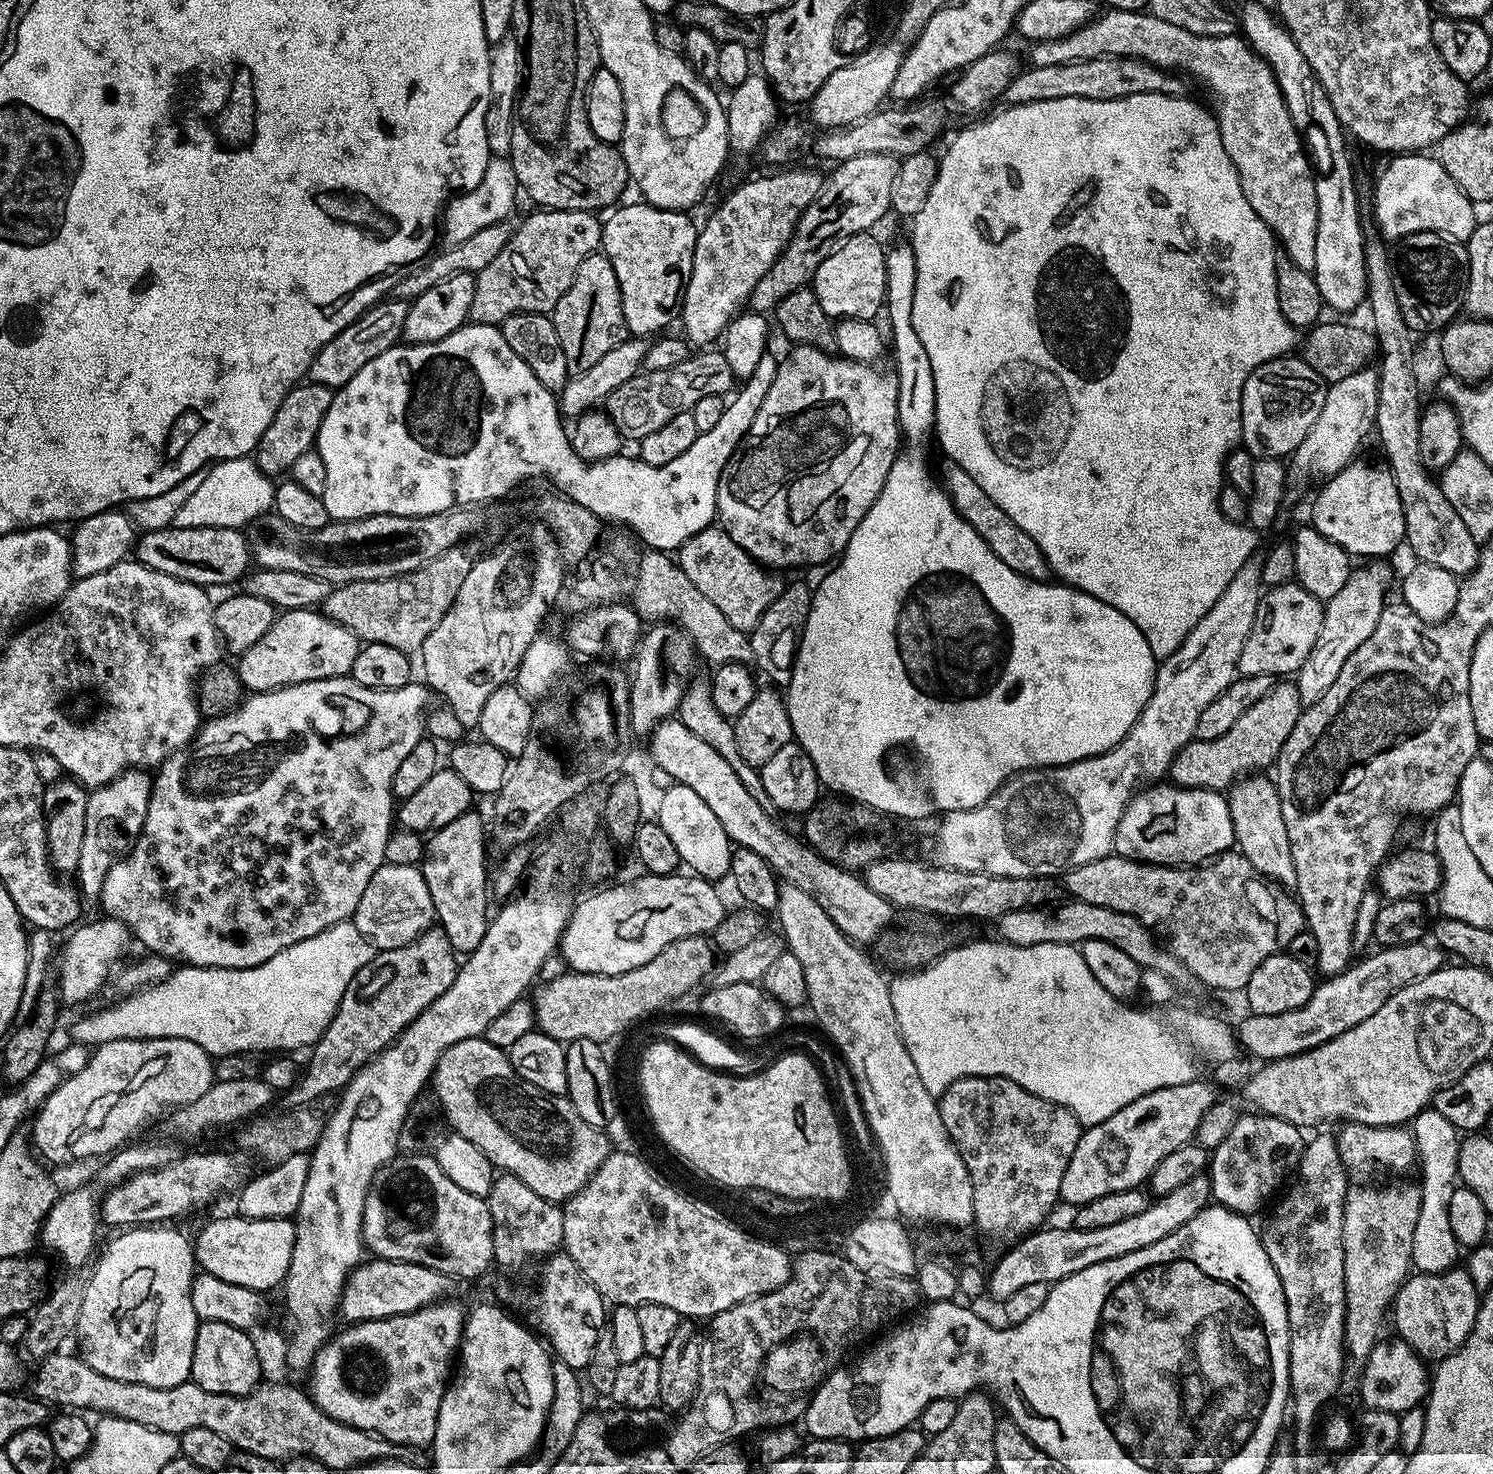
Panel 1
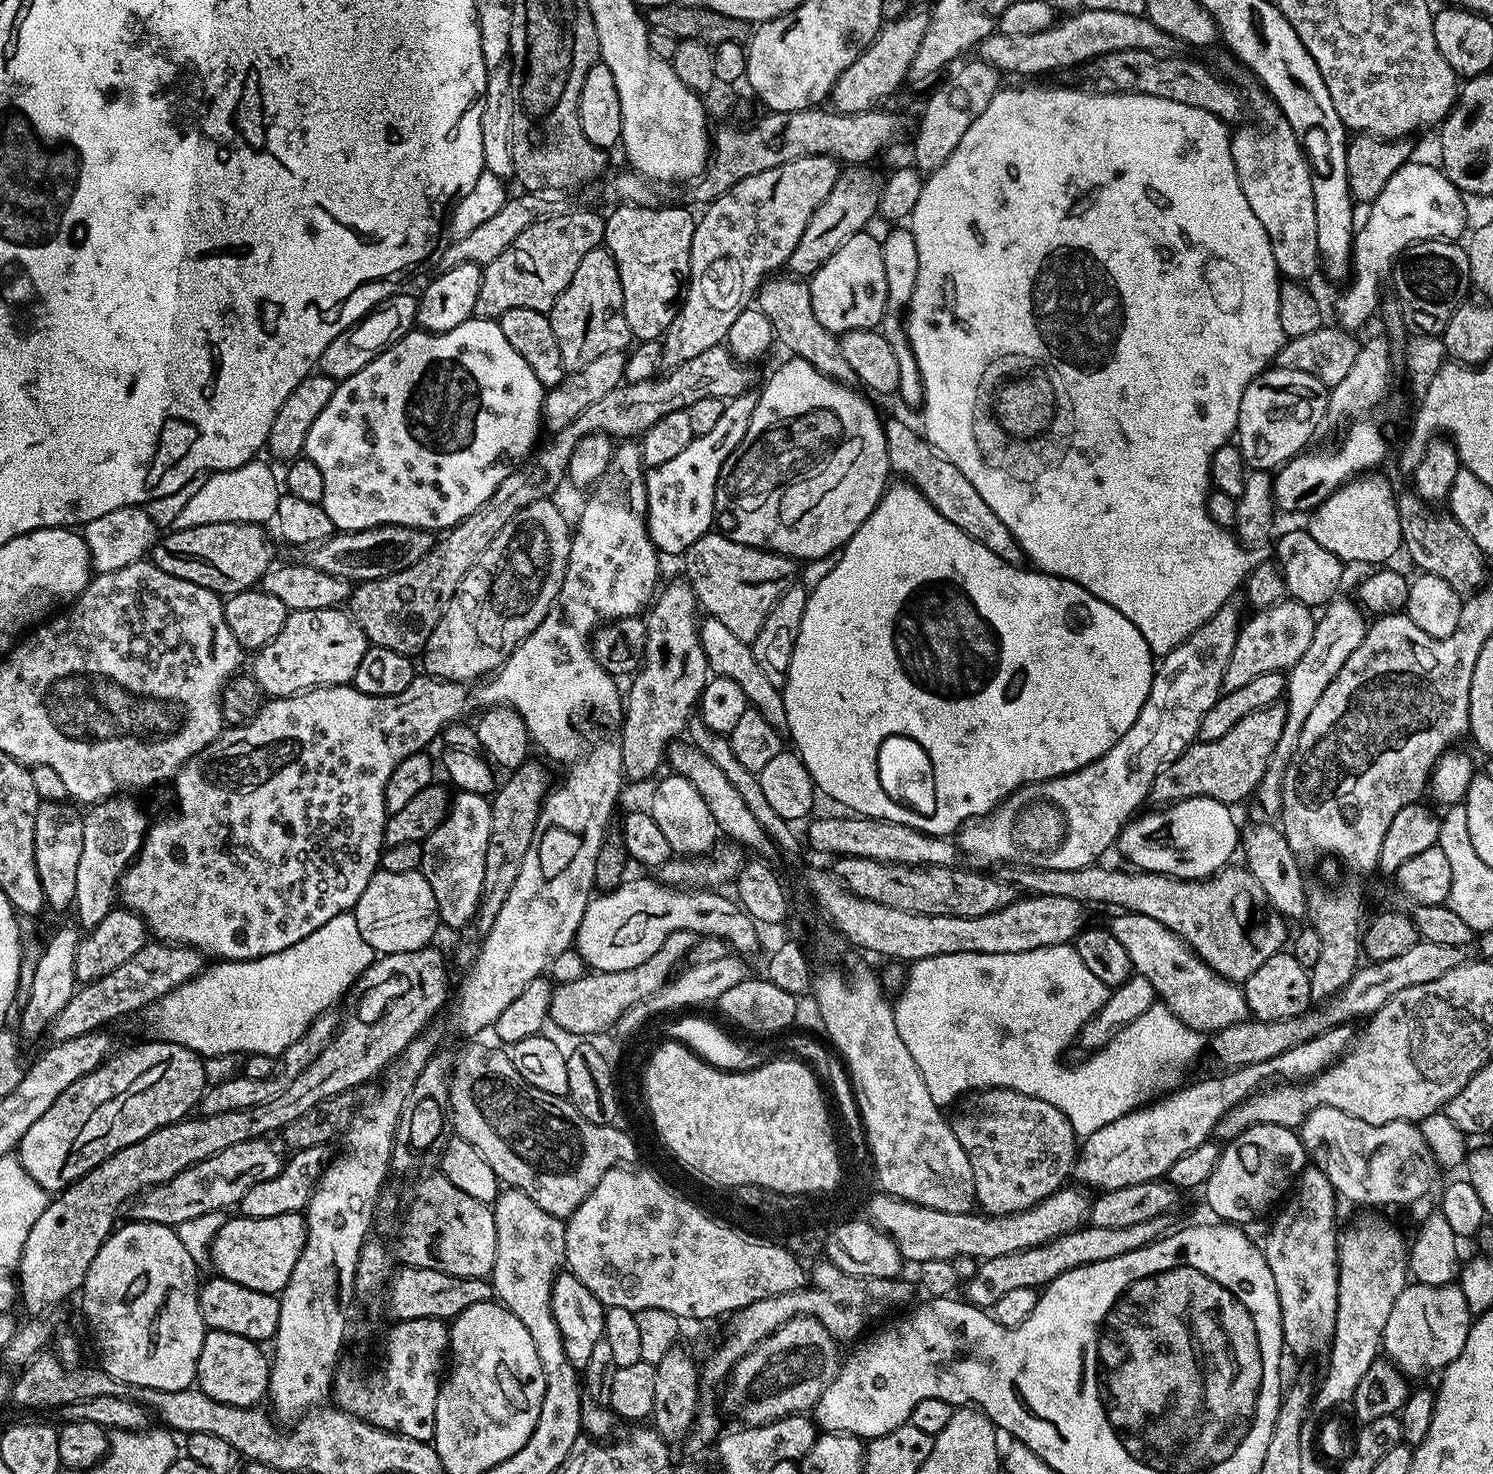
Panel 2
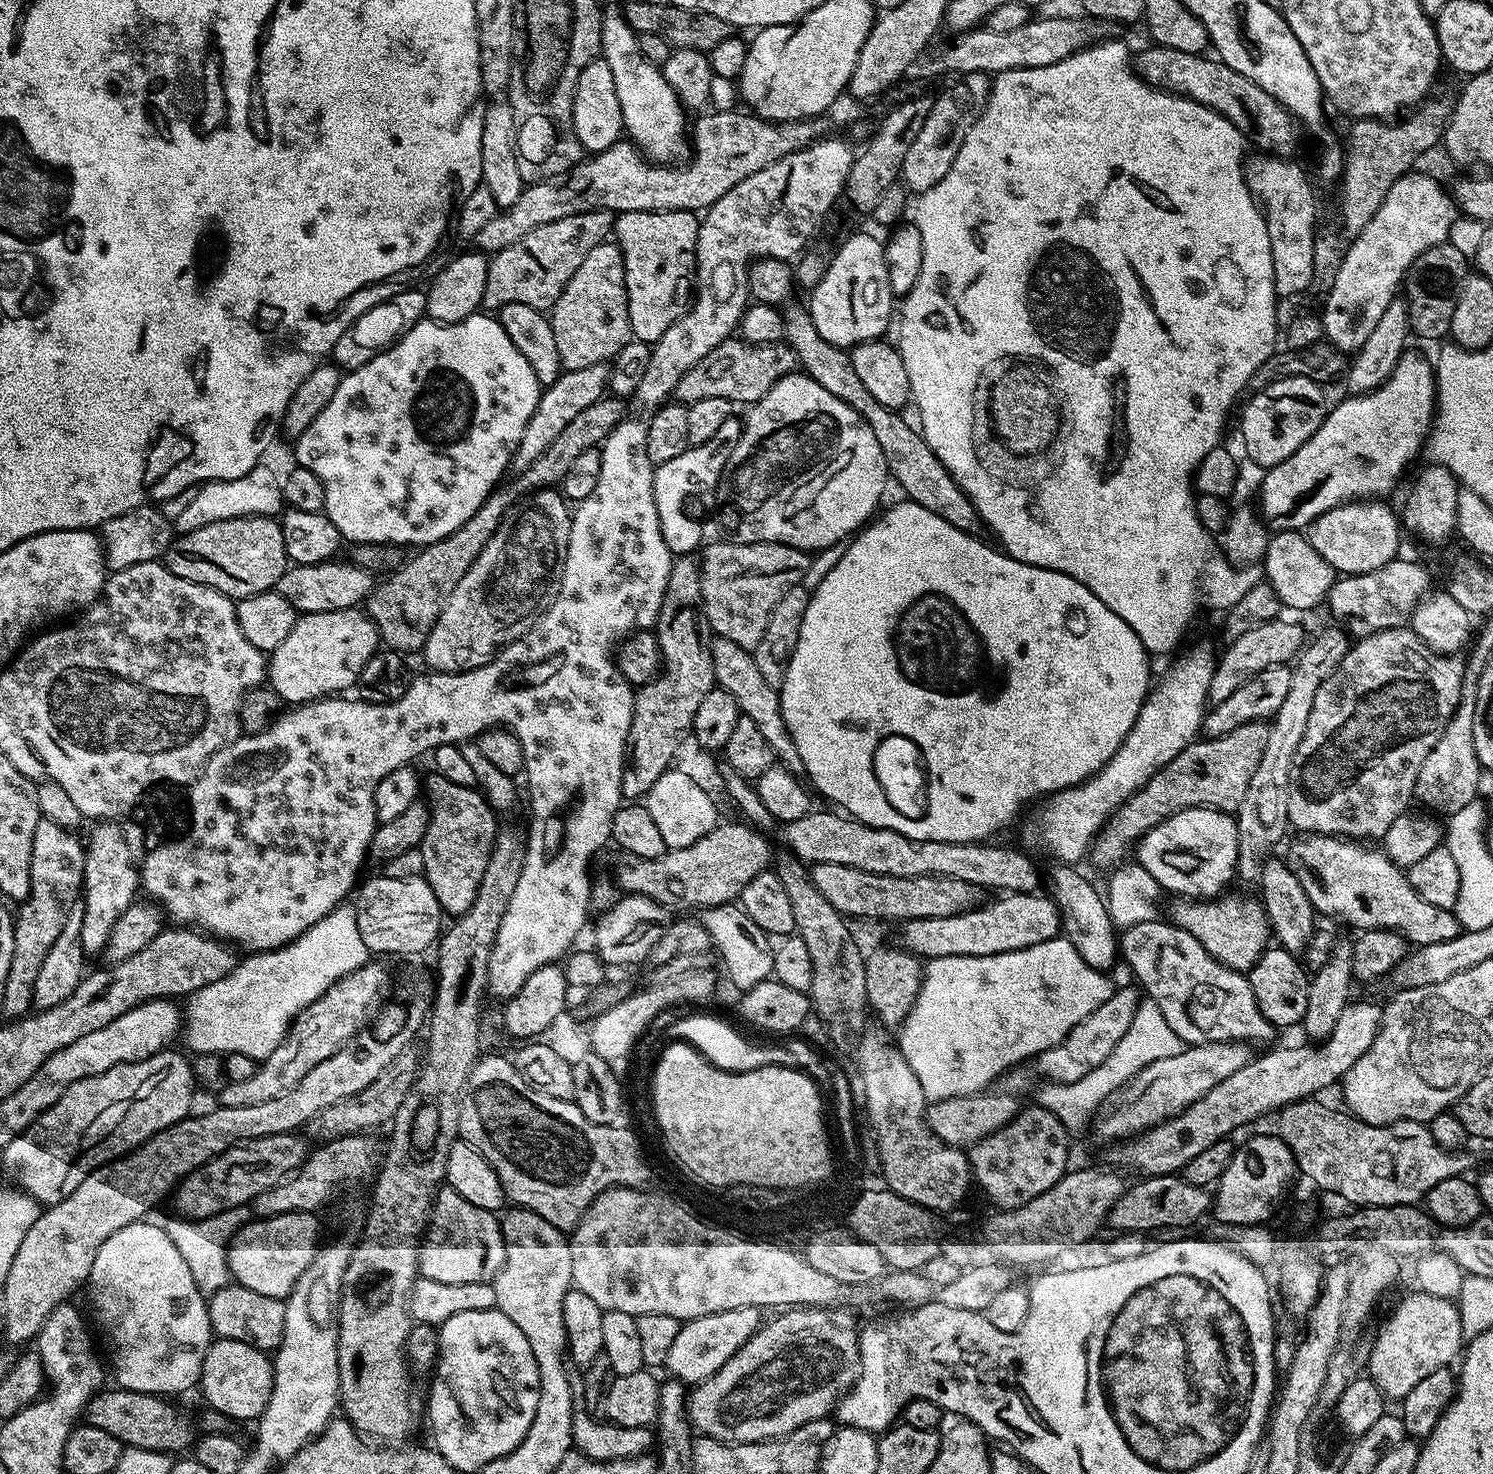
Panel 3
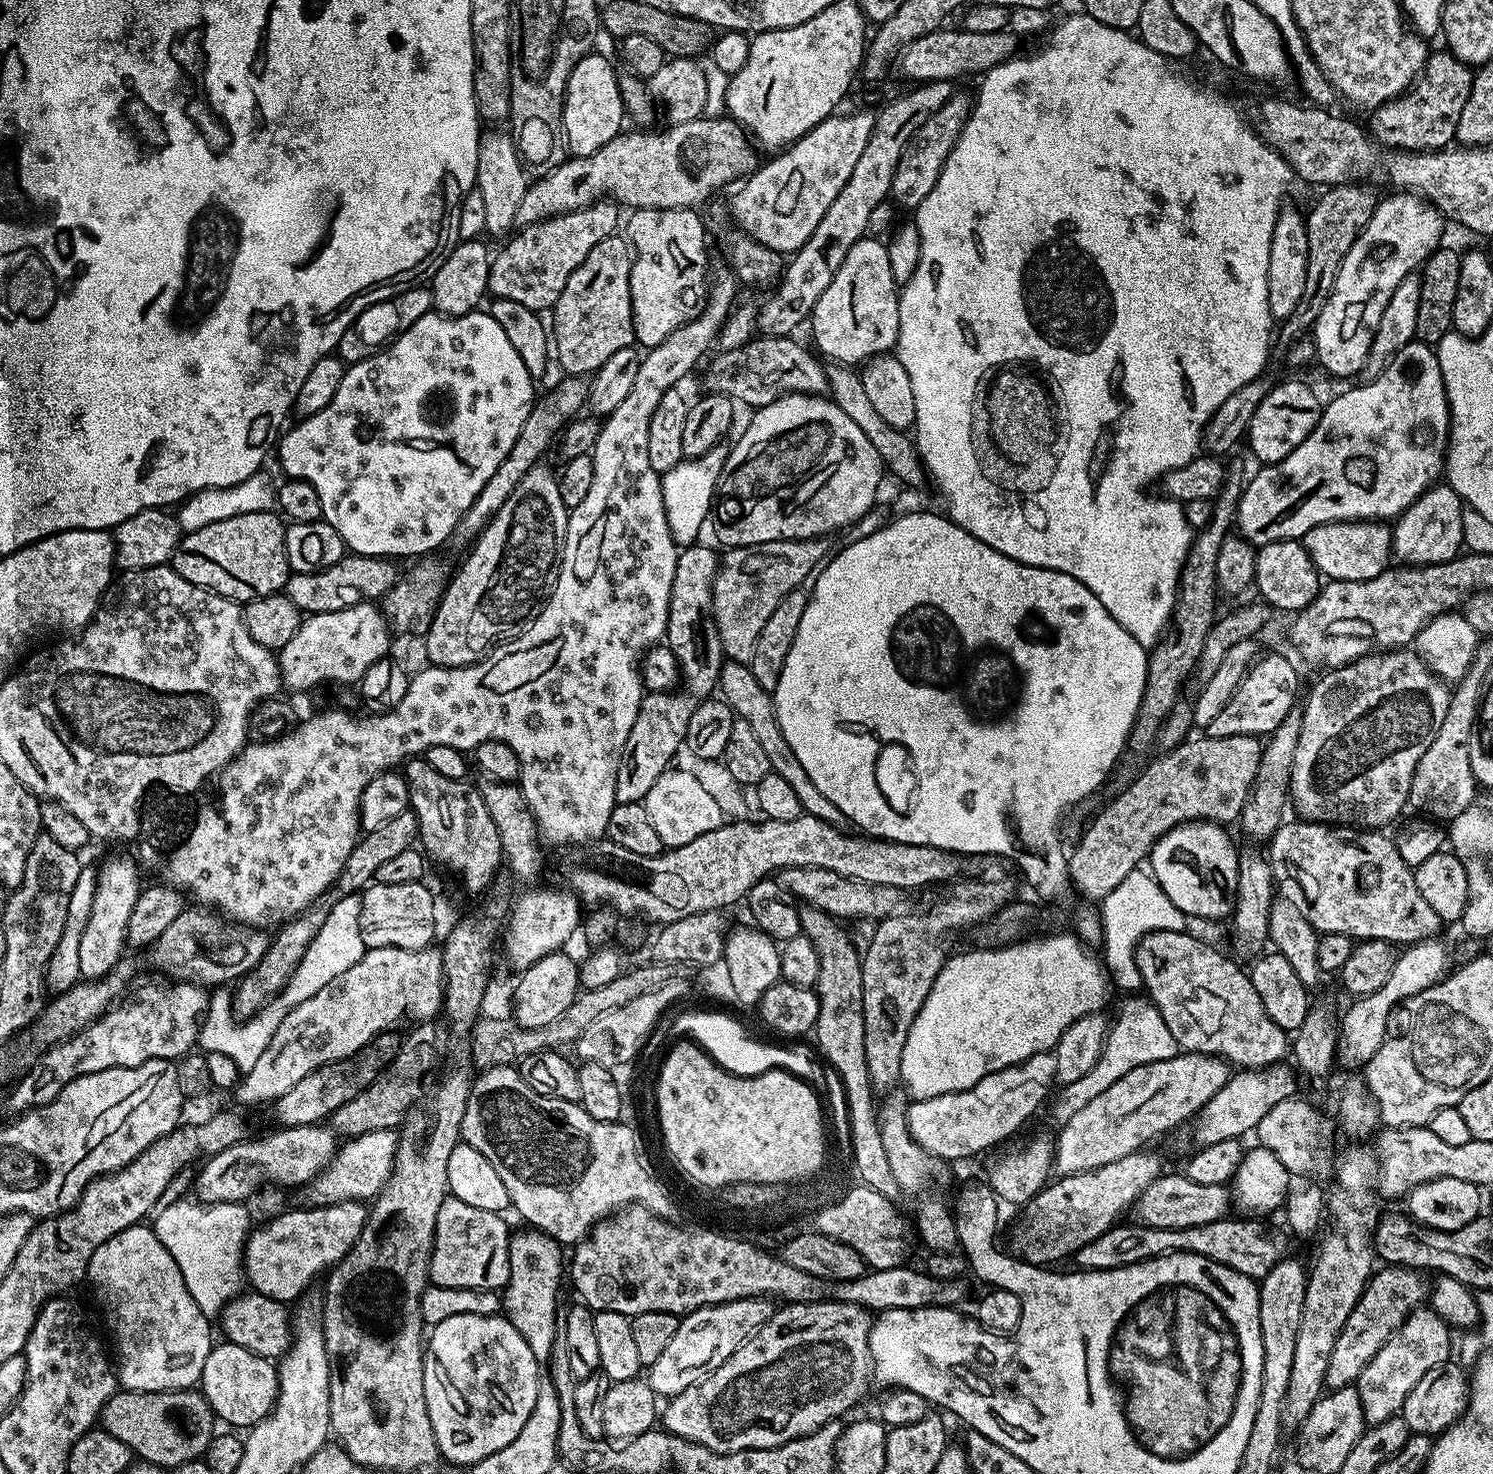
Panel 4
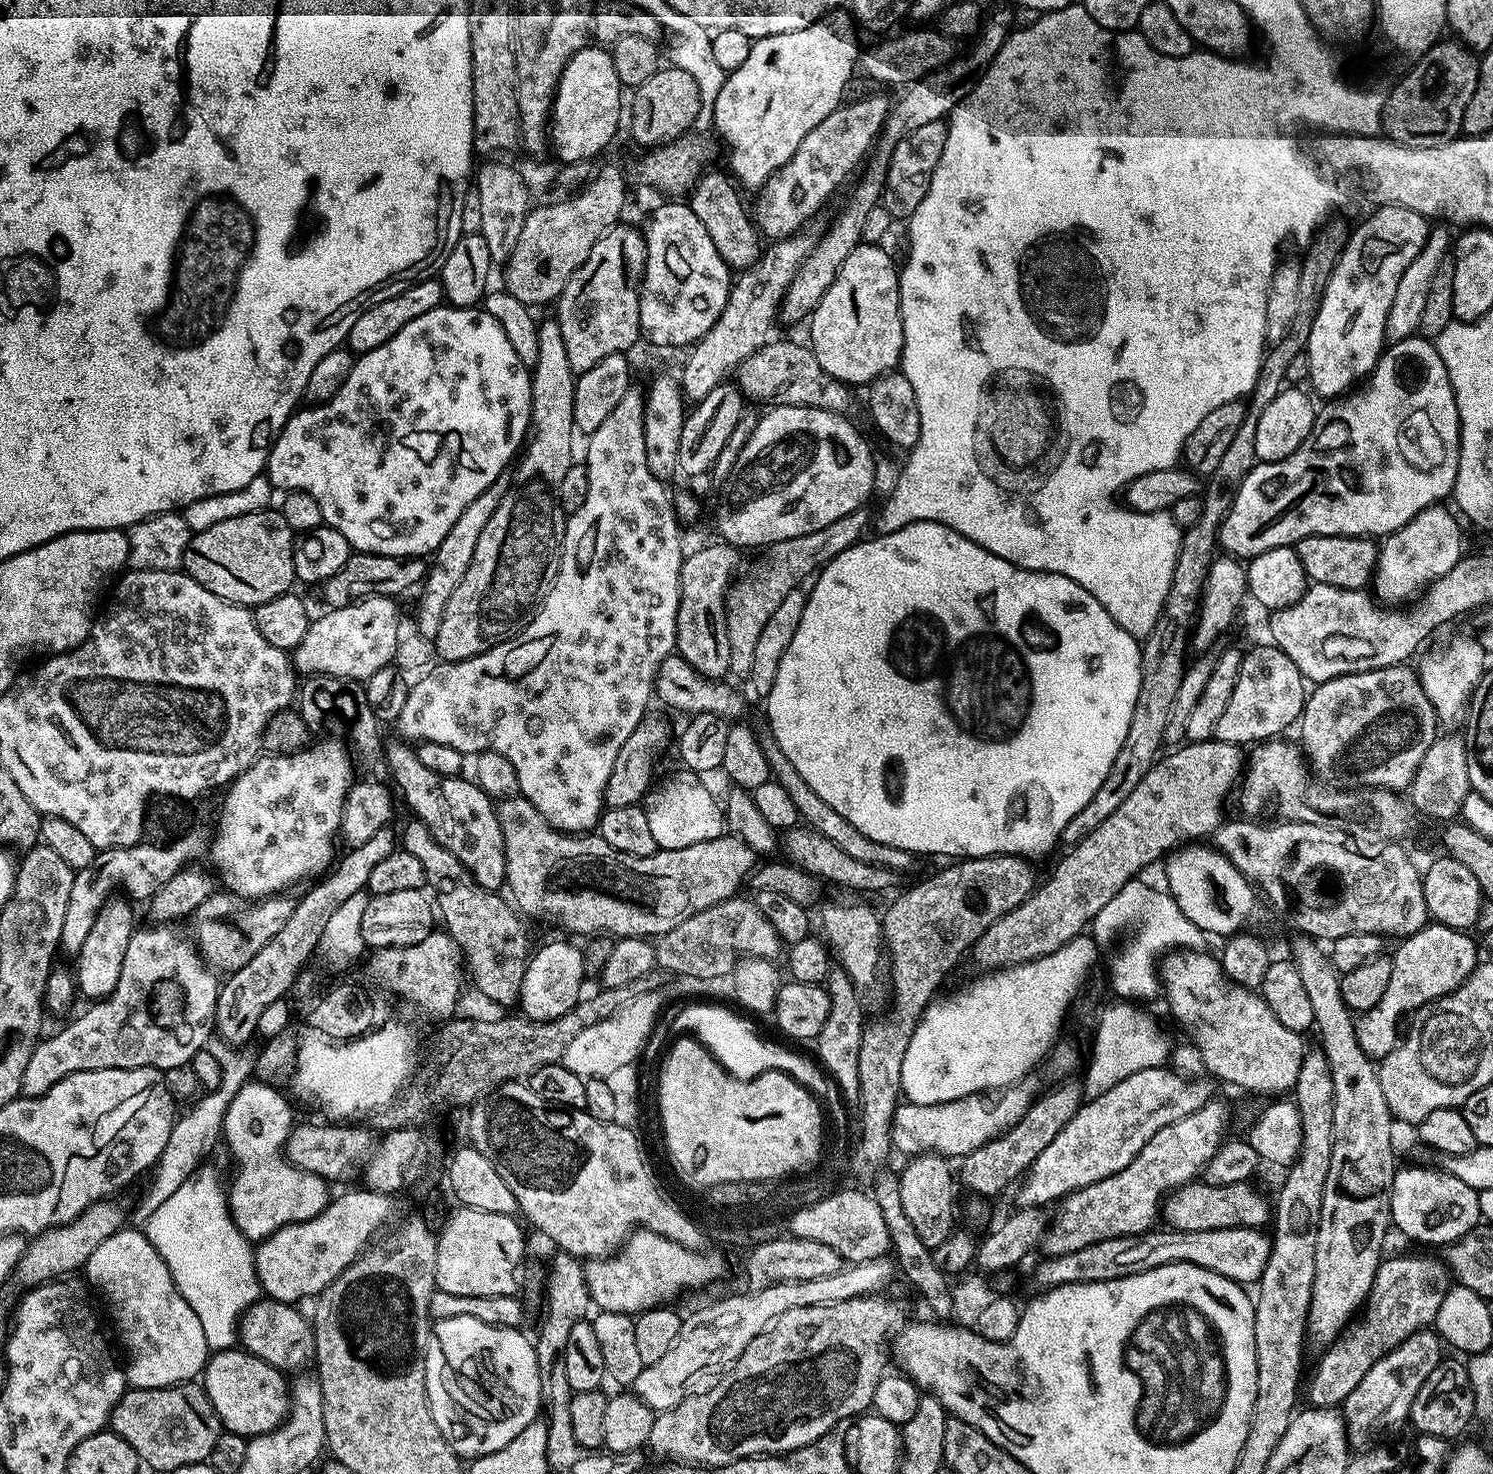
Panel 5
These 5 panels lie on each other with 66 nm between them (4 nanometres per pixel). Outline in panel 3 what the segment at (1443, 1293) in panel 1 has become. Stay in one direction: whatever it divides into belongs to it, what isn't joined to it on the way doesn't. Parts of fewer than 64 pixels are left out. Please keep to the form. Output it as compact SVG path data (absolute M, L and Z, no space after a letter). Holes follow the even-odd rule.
M1412 1290L1381 1326L1368 1360L1366 1356L1367 1375L1389 1401L1399 1402L1422 1382L1422 1378L1426 1378L1426 1374L1449 1367L1453 1363L1451 1360L1455 1361L1461 1355L1465 1340L1460 1312L1453 1301Z

